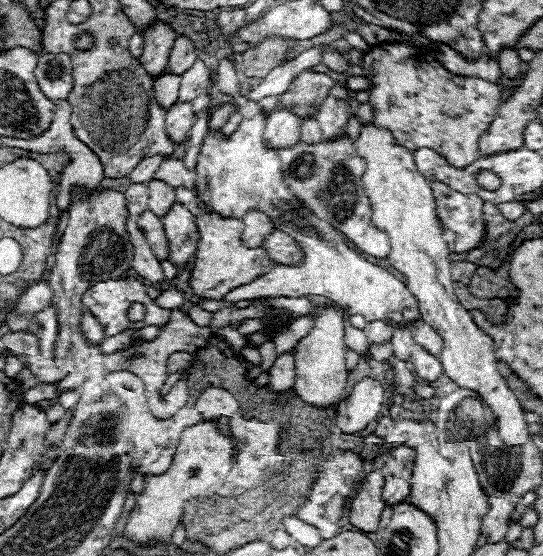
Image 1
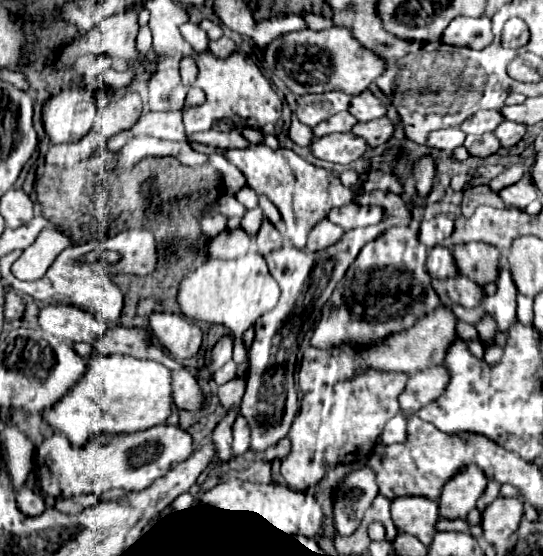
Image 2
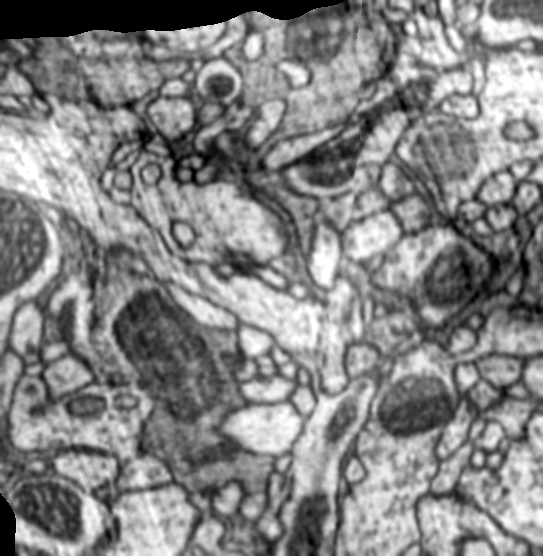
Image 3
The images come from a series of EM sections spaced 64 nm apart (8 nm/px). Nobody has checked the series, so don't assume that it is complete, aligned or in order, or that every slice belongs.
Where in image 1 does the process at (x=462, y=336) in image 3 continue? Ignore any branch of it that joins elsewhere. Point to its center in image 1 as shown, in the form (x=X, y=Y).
(x=282, y=128)

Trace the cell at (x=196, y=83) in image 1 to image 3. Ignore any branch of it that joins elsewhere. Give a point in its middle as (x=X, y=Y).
(x=501, y=217)

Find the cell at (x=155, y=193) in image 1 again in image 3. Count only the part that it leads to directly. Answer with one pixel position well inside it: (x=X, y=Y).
(x=414, y=213)

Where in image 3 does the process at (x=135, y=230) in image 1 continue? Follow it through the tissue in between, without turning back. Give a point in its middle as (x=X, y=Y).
(x=341, y=214)

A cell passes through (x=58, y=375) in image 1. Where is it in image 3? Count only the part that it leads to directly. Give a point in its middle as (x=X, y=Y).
(x=174, y=117)

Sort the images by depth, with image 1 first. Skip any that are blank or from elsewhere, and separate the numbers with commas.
1, 2, 3

